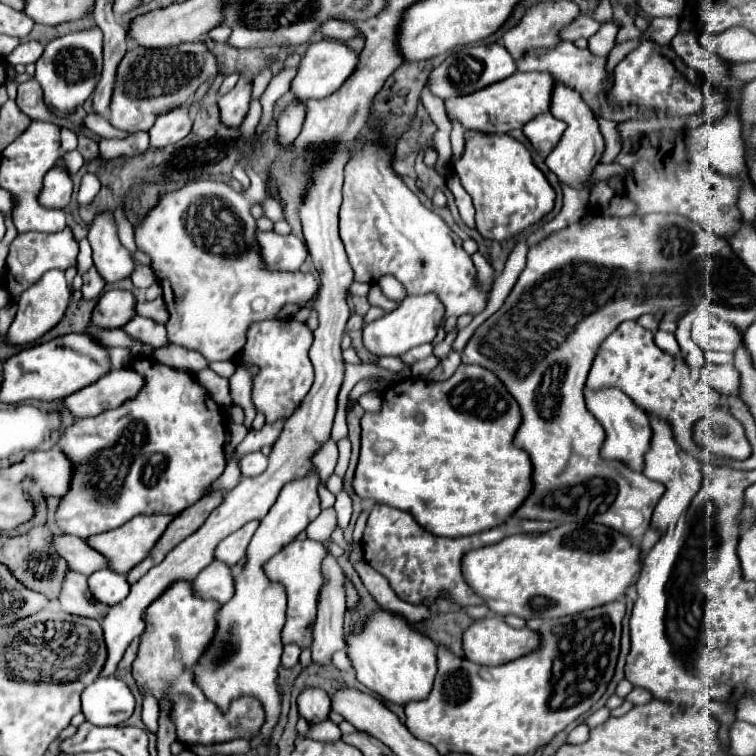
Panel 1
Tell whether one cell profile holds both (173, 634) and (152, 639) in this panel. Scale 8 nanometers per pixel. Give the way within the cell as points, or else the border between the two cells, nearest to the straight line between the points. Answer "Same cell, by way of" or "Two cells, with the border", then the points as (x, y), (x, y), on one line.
Same cell, by way of (162, 631)

